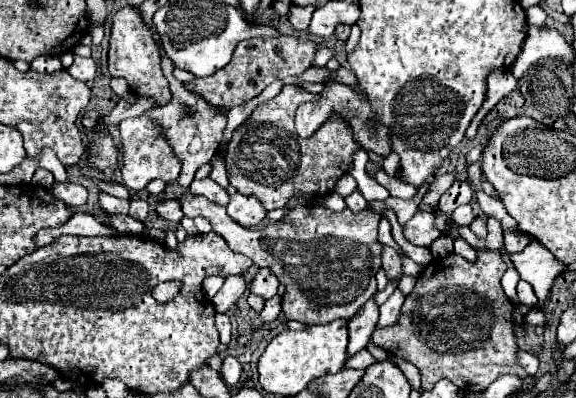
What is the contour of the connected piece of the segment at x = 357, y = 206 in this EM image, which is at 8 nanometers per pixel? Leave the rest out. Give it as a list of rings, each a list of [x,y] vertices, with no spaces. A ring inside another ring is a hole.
[[[355,191],[355,193],[347,195],[347,197],[345,197],[345,203],[347,203],[347,207],[349,207],[351,211],[363,211],[363,209],[367,207],[367,201],[365,201],[365,197],[361,195],[361,191]]]

